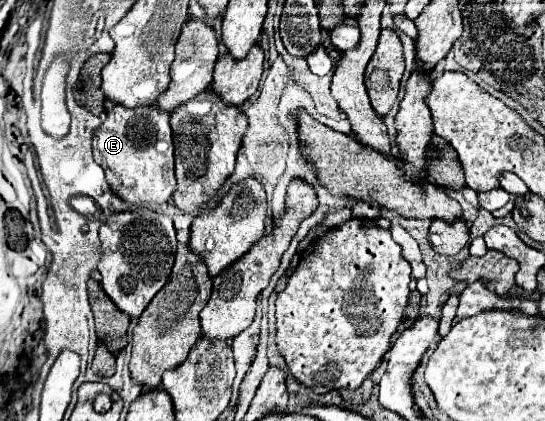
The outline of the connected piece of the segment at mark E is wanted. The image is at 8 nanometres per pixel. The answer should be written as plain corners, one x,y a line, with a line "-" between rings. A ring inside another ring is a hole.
113,105
105,111
103,123
93,133
93,159
105,169
107,183
111,189
131,205
163,205
171,199
175,191
175,157
173,157
173,137
169,125
169,111
159,111
153,107
119,107

